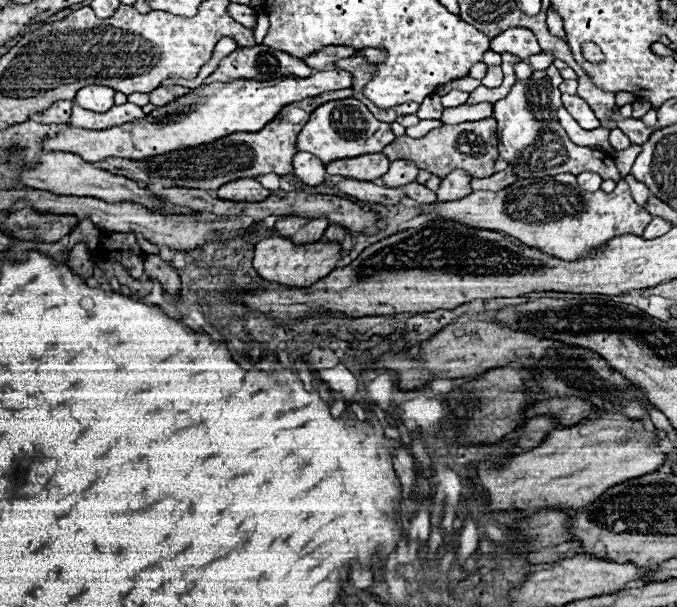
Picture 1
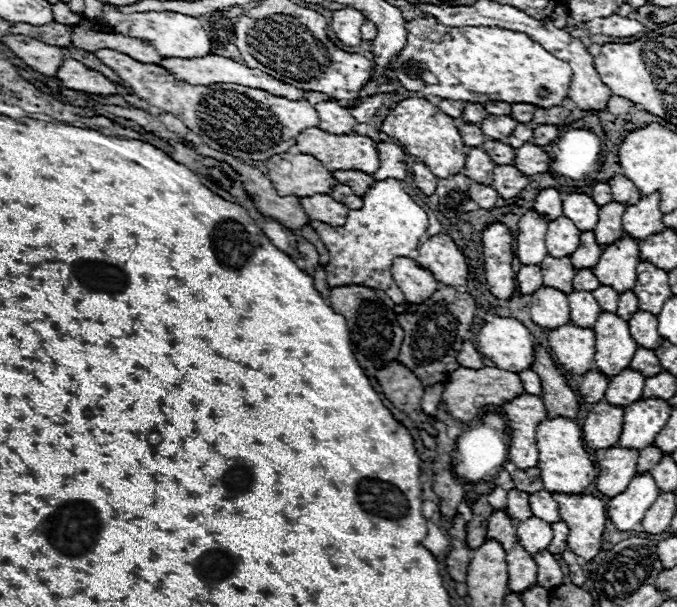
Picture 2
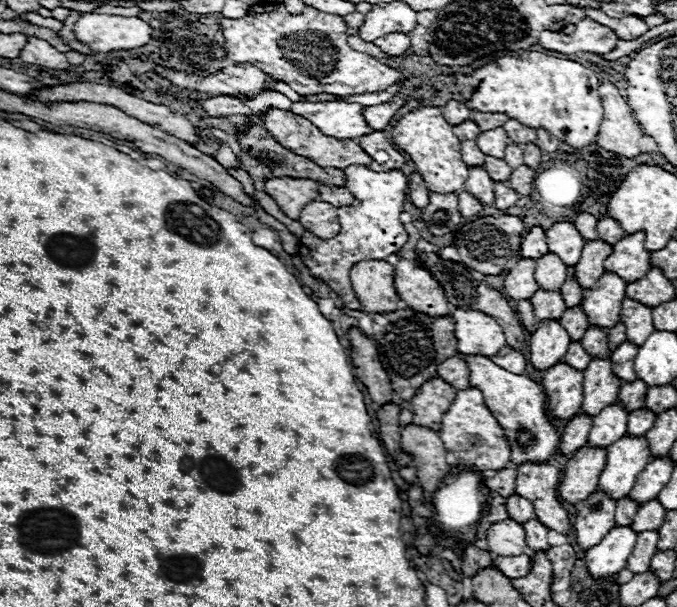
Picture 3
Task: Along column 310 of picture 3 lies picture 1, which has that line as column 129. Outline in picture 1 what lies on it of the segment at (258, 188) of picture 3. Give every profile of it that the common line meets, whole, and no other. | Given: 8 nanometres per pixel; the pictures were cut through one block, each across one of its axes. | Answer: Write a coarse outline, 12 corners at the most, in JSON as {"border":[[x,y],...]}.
{"border":[[352,90],[288,104],[258,132],[236,132],[152,160],[96,166],[164,188],[218,190],[292,174],[310,114]]}

